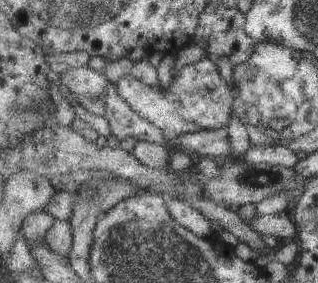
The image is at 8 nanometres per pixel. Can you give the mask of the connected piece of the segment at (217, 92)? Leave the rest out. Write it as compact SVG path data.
M210 57L182 68L167 91L161 86L154 87L139 80L133 73L119 80L118 89L120 95L143 118L163 129L170 139L177 139L187 133L198 133L203 129L227 127L237 97L235 88L223 80L216 59Z

